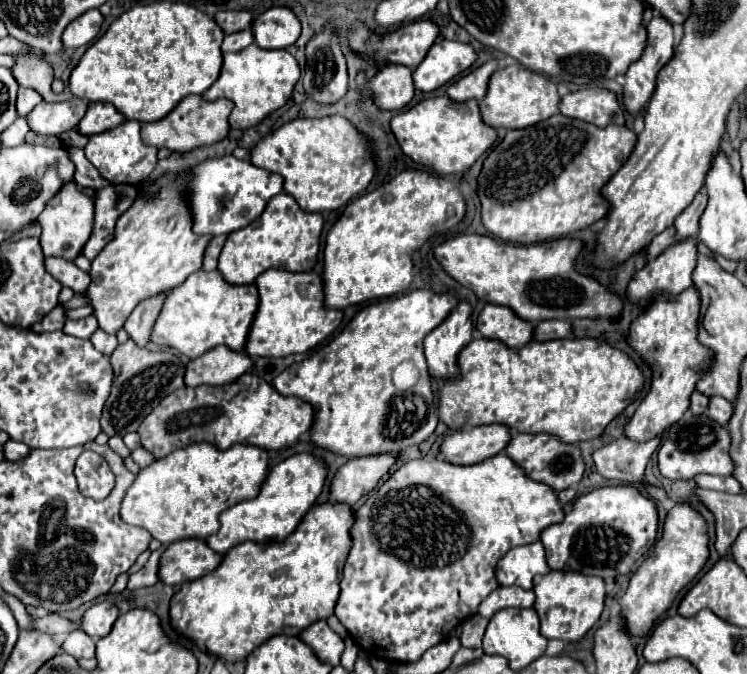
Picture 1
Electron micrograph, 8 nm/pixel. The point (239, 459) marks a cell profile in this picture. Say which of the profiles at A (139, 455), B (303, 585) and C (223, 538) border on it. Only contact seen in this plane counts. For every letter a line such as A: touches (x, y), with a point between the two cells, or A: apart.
A: touches (148, 465)
B: touches (184, 539)
C: touches (238, 503)

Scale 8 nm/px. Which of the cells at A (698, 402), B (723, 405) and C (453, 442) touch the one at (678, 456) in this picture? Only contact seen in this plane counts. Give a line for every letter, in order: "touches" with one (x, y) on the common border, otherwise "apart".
A: touches (695, 414)
B: touches (713, 420)
C: apart

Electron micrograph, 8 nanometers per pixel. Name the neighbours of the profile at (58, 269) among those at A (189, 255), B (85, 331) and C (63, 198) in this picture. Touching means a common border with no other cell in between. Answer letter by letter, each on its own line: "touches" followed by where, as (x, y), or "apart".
A: touches (89, 282)
B: apart
C: touches (59, 257)

